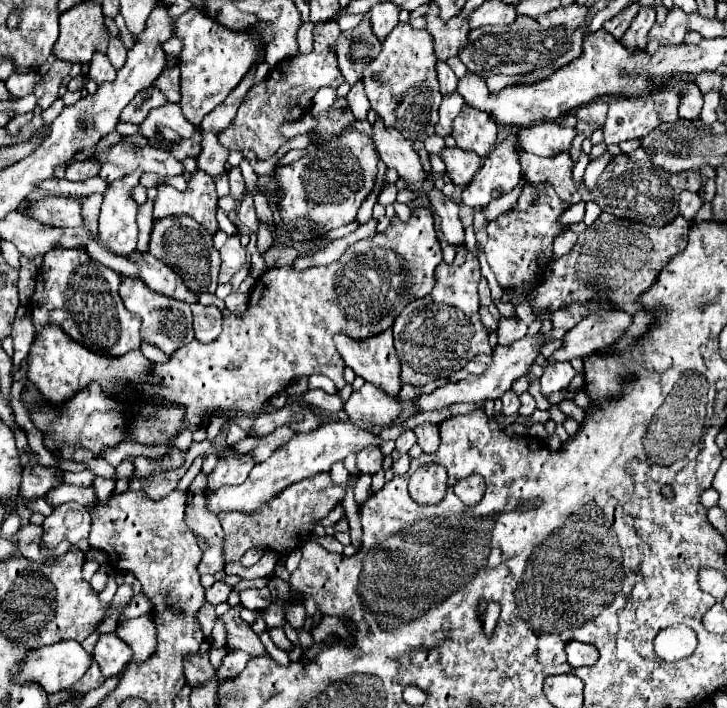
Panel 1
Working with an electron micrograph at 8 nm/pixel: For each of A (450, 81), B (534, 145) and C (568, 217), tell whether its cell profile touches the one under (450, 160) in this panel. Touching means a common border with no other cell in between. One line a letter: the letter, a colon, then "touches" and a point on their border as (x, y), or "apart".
A: apart
B: apart
C: apart

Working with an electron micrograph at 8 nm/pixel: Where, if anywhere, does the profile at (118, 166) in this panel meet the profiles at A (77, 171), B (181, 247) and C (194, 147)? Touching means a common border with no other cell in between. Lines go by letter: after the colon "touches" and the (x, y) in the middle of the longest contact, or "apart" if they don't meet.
A: touches (97, 165)
B: apart
C: touches (175, 156)

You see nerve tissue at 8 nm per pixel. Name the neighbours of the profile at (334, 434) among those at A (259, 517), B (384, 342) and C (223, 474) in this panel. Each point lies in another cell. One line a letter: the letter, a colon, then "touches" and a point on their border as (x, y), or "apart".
A: touches (274, 497)
B: apart
C: touches (233, 484)

